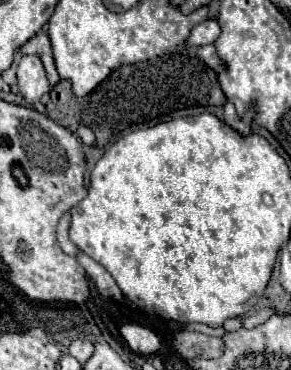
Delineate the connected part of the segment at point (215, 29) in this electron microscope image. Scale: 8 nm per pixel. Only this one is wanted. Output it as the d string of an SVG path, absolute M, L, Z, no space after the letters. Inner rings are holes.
M207 20L207 22L201 22L197 24L193 30L191 30L191 36L187 40L187 46L203 46L203 44L213 44L217 38L219 38L219 24L215 20Z

